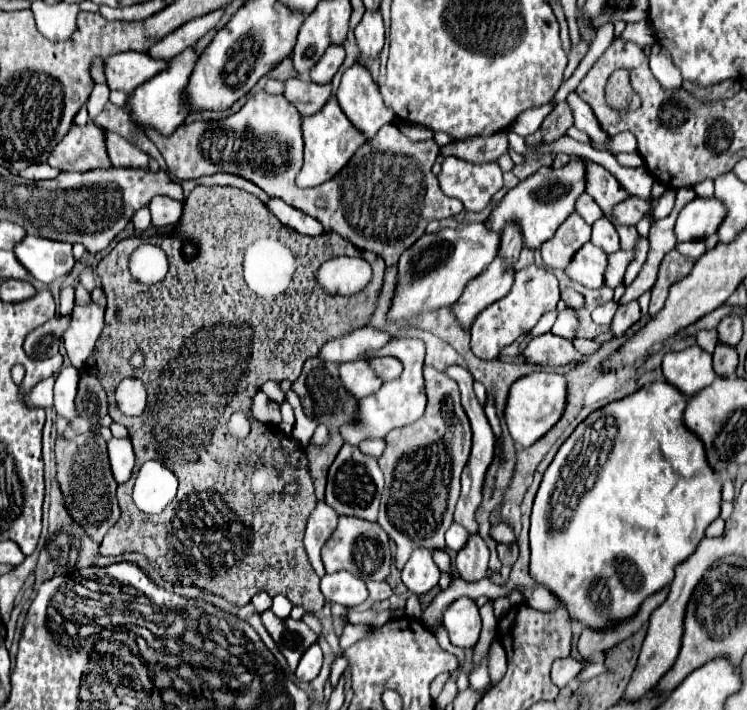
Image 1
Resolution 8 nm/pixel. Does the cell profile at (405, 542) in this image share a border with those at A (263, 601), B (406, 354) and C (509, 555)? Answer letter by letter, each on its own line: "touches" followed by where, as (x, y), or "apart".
A: apart
B: touches (424, 408)
C: apart

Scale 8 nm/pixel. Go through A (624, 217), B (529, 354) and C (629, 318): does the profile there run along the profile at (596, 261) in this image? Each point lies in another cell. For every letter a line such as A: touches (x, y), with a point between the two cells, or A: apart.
A: apart
B: apart
C: apart

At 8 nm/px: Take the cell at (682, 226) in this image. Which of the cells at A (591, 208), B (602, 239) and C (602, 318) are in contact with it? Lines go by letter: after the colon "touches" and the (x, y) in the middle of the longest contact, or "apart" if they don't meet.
A: apart
B: apart
C: apart

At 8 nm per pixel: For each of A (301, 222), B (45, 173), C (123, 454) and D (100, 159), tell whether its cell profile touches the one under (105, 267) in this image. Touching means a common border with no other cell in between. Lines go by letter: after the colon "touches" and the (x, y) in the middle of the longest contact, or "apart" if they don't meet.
A: touches (290, 227)
B: apart
C: touches (134, 462)
D: apart

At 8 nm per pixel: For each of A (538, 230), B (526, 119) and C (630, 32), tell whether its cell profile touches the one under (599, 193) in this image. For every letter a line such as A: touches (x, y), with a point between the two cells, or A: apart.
A: touches (585, 176)
B: apart
C: apart

